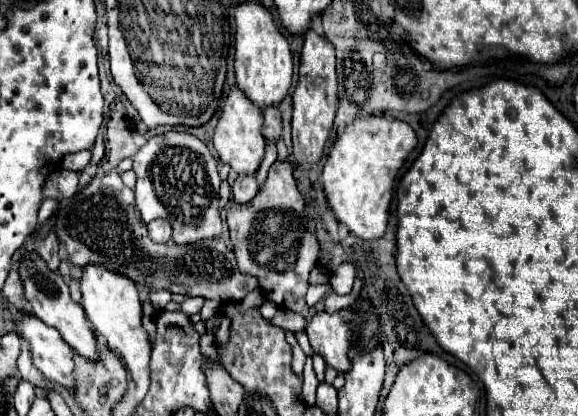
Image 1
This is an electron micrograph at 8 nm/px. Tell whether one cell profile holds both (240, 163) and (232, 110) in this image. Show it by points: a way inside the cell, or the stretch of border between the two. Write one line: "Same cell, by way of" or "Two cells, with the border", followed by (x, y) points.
Same cell, by way of (235, 137)

